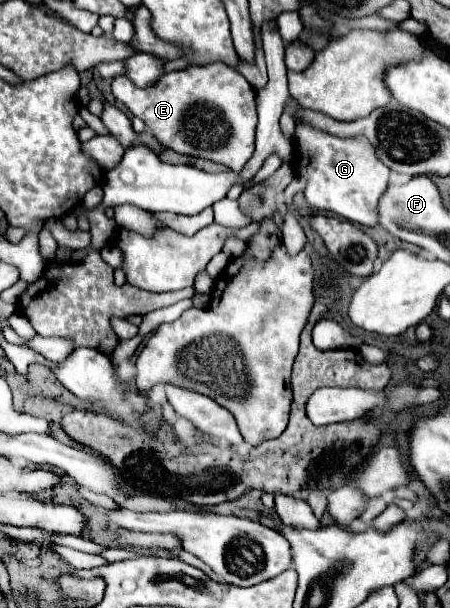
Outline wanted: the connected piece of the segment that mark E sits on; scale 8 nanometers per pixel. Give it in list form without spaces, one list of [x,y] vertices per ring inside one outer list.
[[[223,62],[209,66],[189,66],[165,74],[151,88],[137,88],[127,76],[117,76],[111,86],[133,116],[141,118],[155,138],[179,154],[207,158],[241,172],[255,150],[255,90],[237,70]]]

